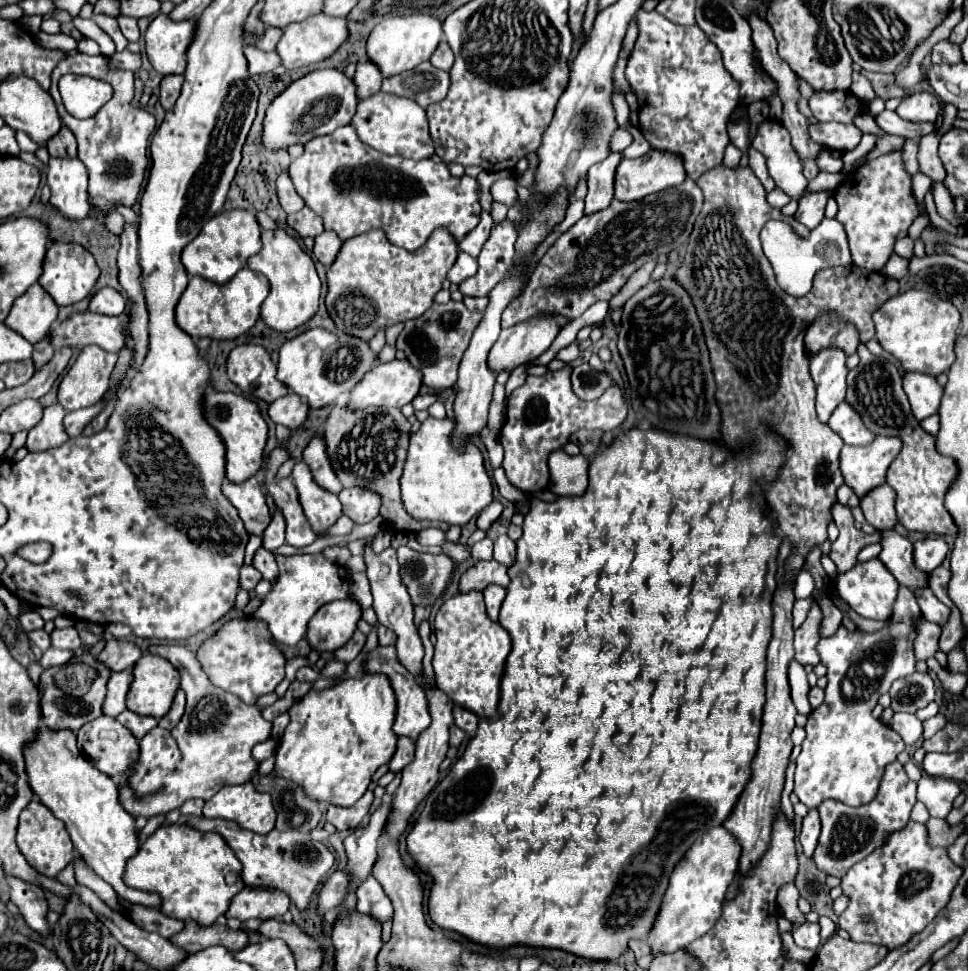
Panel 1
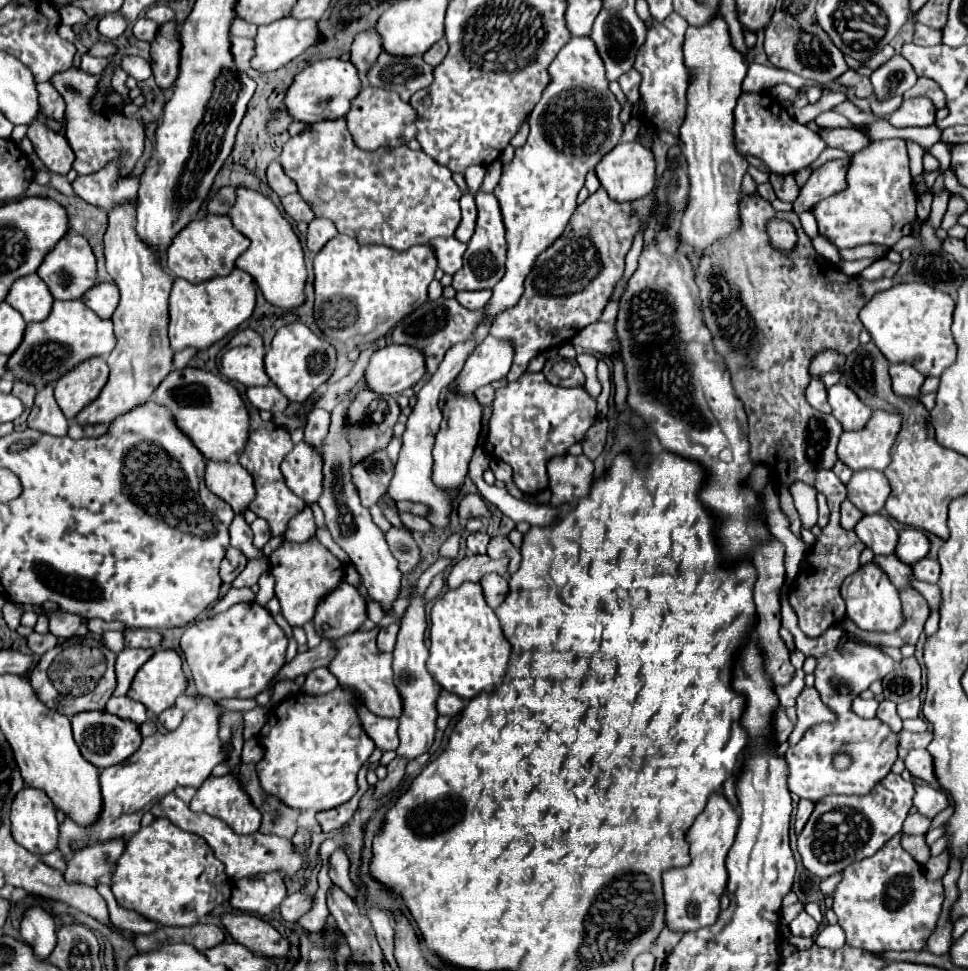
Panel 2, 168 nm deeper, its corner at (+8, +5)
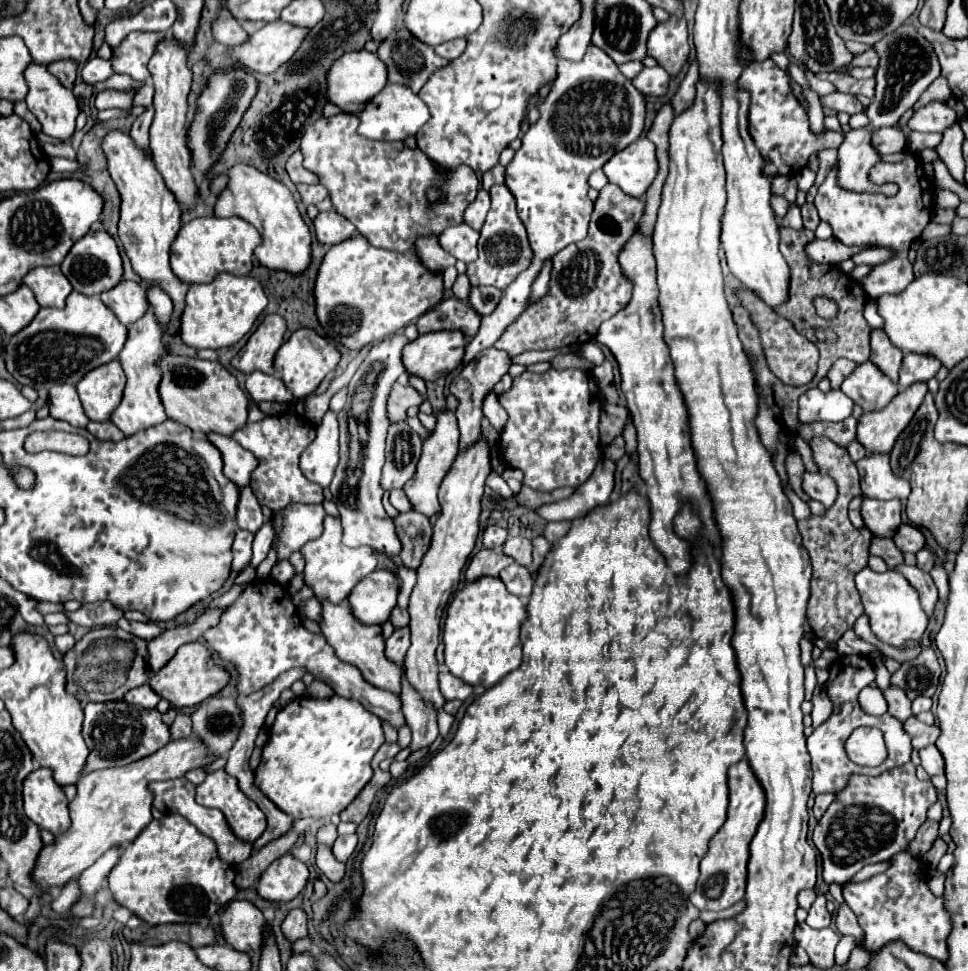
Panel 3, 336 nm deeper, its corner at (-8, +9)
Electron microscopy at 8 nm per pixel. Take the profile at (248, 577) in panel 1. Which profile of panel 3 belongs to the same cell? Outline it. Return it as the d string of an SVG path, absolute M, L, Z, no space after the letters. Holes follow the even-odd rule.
M238 530L236 538L234 538L234 560L232 560L232 570L234 572L242 572L250 560L252 560L252 542L254 542L254 534L248 534L246 530Z

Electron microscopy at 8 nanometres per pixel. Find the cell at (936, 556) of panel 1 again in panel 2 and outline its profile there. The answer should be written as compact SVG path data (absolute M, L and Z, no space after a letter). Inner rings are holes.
M916 528L900 530L900 540L896 544L896 558L900 558L900 562L914 564L920 558L924 558L928 550L930 550L930 542L920 530Z

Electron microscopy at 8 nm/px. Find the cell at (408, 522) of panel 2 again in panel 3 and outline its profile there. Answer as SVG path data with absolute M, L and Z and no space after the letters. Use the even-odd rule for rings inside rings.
M392 490L392 492L390 492L390 504L392 504L398 512L410 512L410 510L412 510L412 504L410 504L408 496L406 496L402 490Z

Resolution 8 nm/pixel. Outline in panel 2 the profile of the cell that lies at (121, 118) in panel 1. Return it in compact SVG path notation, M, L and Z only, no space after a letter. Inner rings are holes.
M70 68L64 74L56 74L52 80L54 88L62 94L66 102L66 138L74 150L74 164L72 168L78 174L94 174L96 170L104 168L112 158L120 154L120 150L126 154L124 162L120 162L120 172L128 174L134 170L136 160L142 156L144 150L144 122L126 118L122 112L112 112L112 120L108 120L108 112L94 114L90 110L90 98L96 92L98 76L90 76L82 72L80 68Z

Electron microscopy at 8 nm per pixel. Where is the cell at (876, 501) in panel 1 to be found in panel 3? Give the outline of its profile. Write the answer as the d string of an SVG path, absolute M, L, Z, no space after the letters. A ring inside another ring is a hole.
M868 454L858 464L862 478L862 494L876 500L906 500L910 494L910 484L906 478L900 478L890 468L888 456Z

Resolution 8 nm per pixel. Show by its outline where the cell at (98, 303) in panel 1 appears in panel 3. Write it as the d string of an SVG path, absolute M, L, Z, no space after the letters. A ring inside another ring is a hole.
M122 280L118 286L104 292L100 298L124 326L136 322L148 308L144 286L130 280Z

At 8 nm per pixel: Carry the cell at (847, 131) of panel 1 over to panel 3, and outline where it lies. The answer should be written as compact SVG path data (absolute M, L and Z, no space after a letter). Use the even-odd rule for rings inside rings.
M880 128L872 132L872 146L880 154L894 154L906 146L906 136L898 128Z

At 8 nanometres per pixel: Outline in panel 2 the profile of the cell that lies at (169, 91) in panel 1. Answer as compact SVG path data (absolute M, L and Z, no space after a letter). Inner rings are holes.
M166 22L160 26L160 34L152 42L152 72L160 88L170 88L178 76L180 64L180 40L178 24Z

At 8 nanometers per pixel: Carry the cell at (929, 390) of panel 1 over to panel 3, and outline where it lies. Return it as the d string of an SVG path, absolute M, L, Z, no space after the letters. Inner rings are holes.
M906 354L900 368L900 388L908 388L916 382L928 382L940 370L936 358L920 358L920 354Z

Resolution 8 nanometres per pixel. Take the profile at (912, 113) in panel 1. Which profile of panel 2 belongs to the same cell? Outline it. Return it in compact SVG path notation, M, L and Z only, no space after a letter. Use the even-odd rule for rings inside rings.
M928 98L904 100L902 106L890 114L890 124L896 128L902 126L932 126L936 120L936 108Z

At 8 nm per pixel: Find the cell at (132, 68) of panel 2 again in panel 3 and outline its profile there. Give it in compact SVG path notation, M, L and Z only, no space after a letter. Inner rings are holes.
M130 32L112 54L112 68L120 74L128 74L134 80L148 82L148 62L156 50L156 42L166 38L166 32Z

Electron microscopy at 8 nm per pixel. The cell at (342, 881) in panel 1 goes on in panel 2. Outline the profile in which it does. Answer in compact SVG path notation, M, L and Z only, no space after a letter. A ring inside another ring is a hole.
M302 892L290 894L284 898L284 902L280 904L280 914L286 922L296 922L304 912L310 910L312 906L312 896L304 896Z

